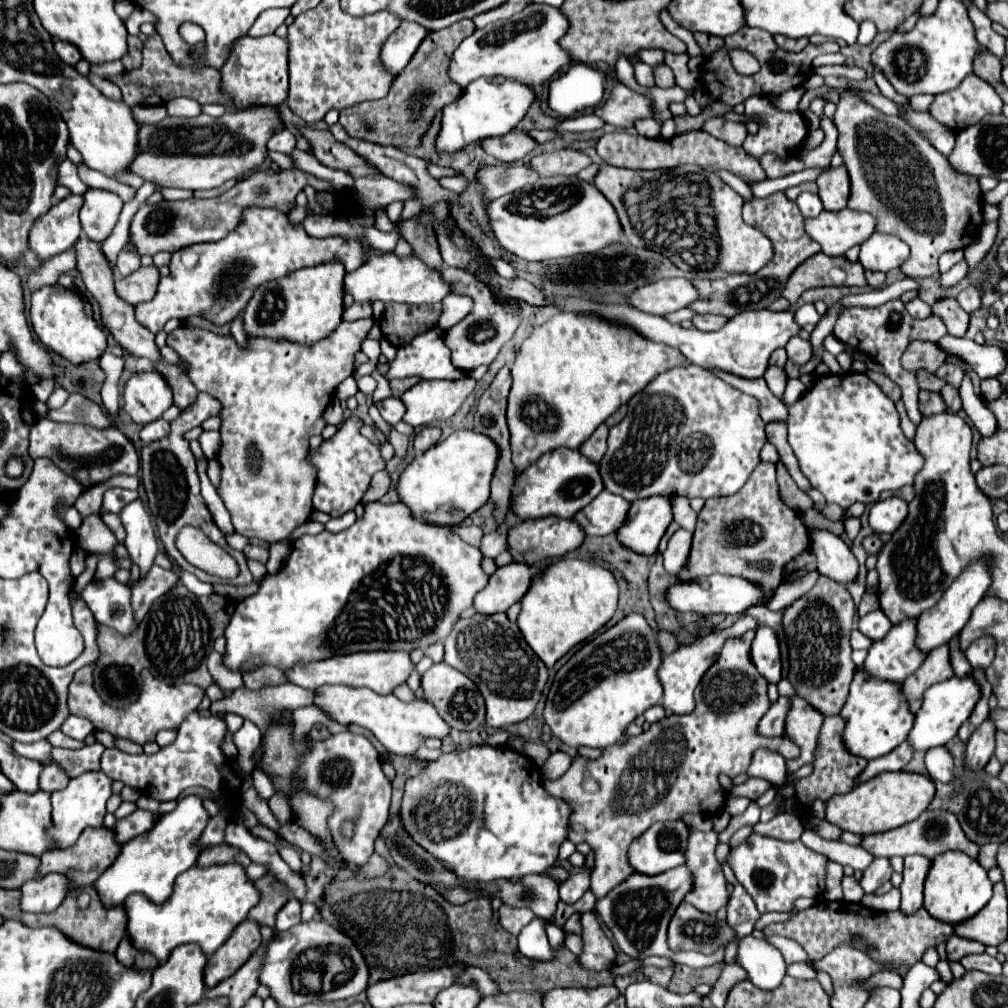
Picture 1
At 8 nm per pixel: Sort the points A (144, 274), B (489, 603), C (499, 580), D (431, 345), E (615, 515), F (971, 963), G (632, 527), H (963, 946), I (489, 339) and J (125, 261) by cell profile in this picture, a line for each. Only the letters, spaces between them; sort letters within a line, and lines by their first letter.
A
B C
D
E
F
G
H
I
J

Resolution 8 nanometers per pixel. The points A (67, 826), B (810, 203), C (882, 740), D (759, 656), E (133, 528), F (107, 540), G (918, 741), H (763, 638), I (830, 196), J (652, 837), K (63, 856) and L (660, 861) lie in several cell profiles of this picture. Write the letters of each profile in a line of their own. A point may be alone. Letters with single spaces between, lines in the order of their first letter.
A
B
C
D H
E
F
G
I
J L
K

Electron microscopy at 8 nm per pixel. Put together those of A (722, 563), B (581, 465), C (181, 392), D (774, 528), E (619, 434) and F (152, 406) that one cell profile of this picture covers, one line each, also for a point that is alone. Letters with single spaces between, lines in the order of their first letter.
A D
B
C
E
F

